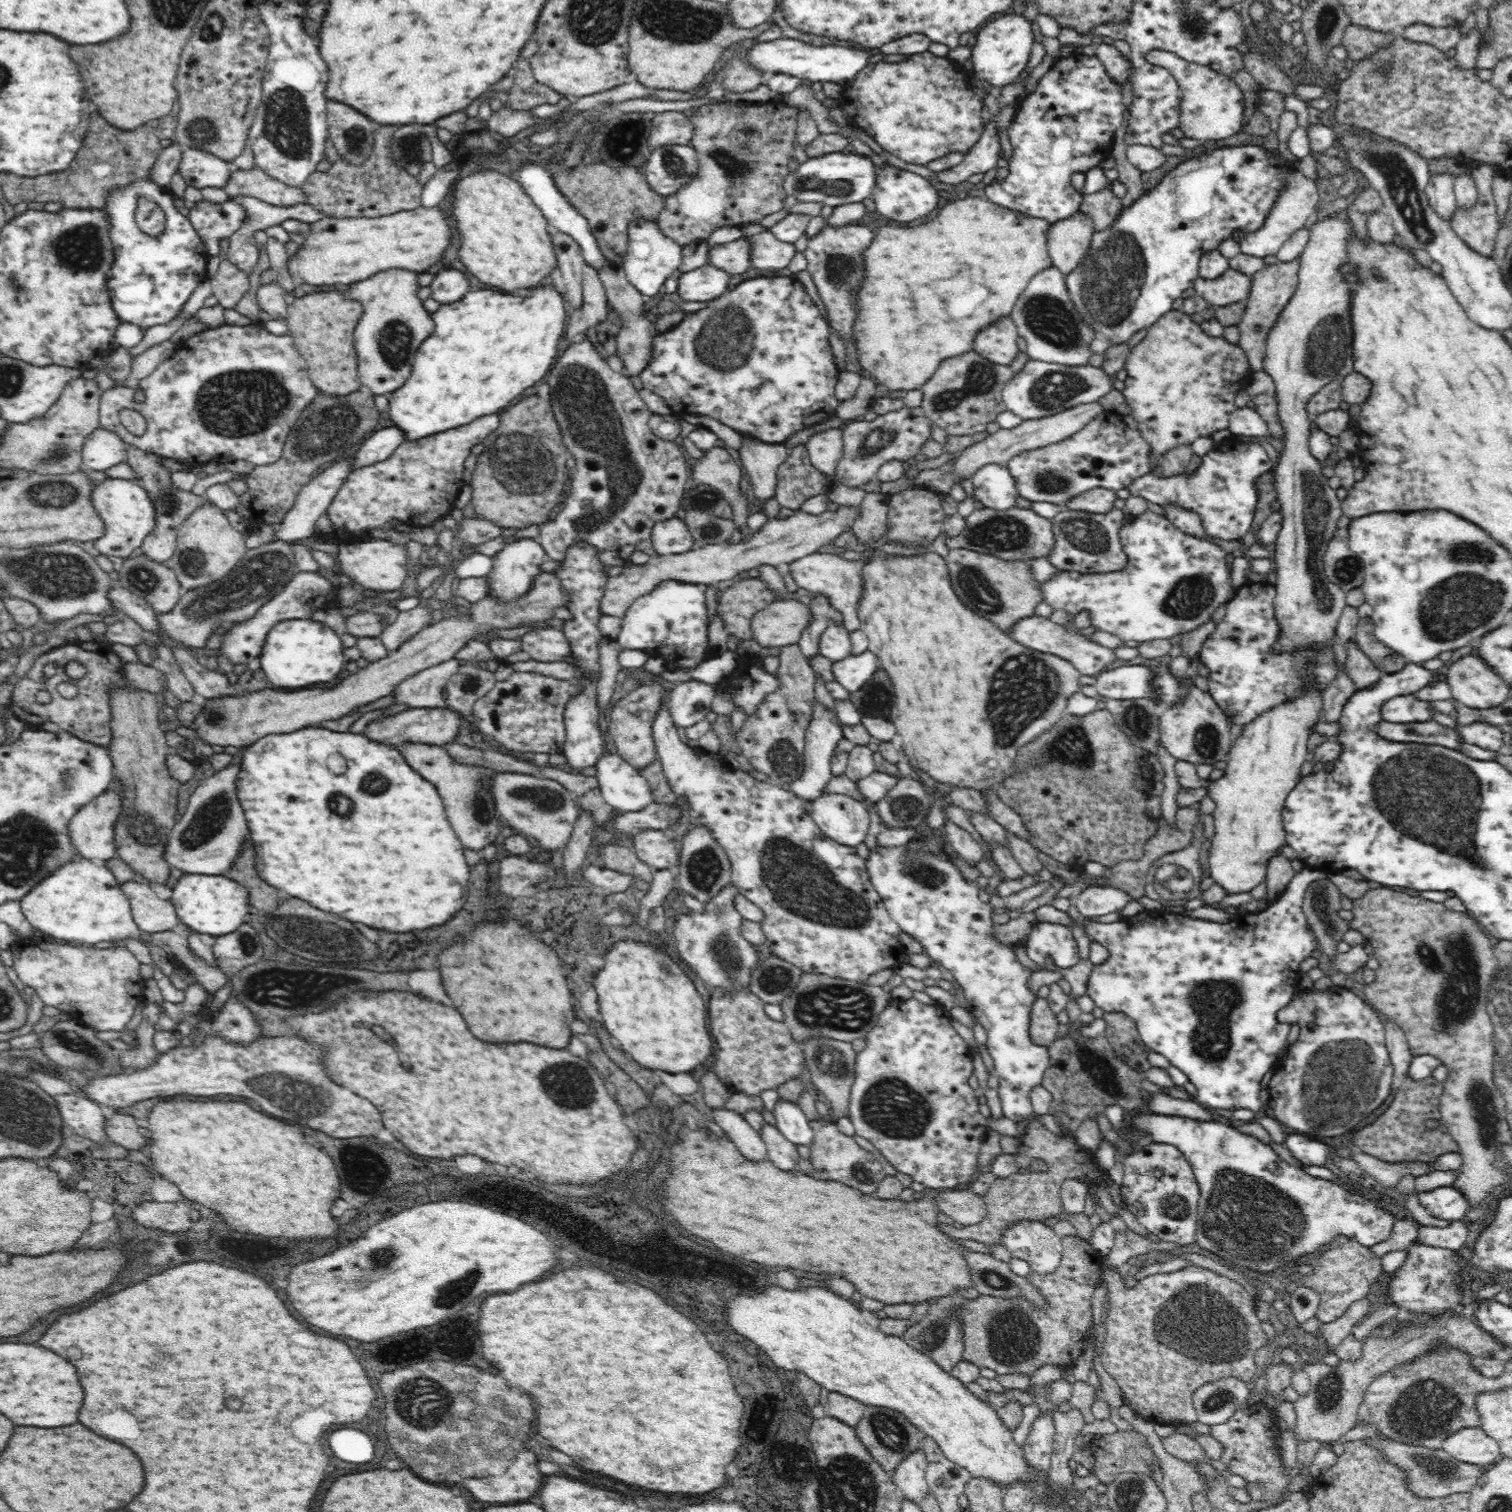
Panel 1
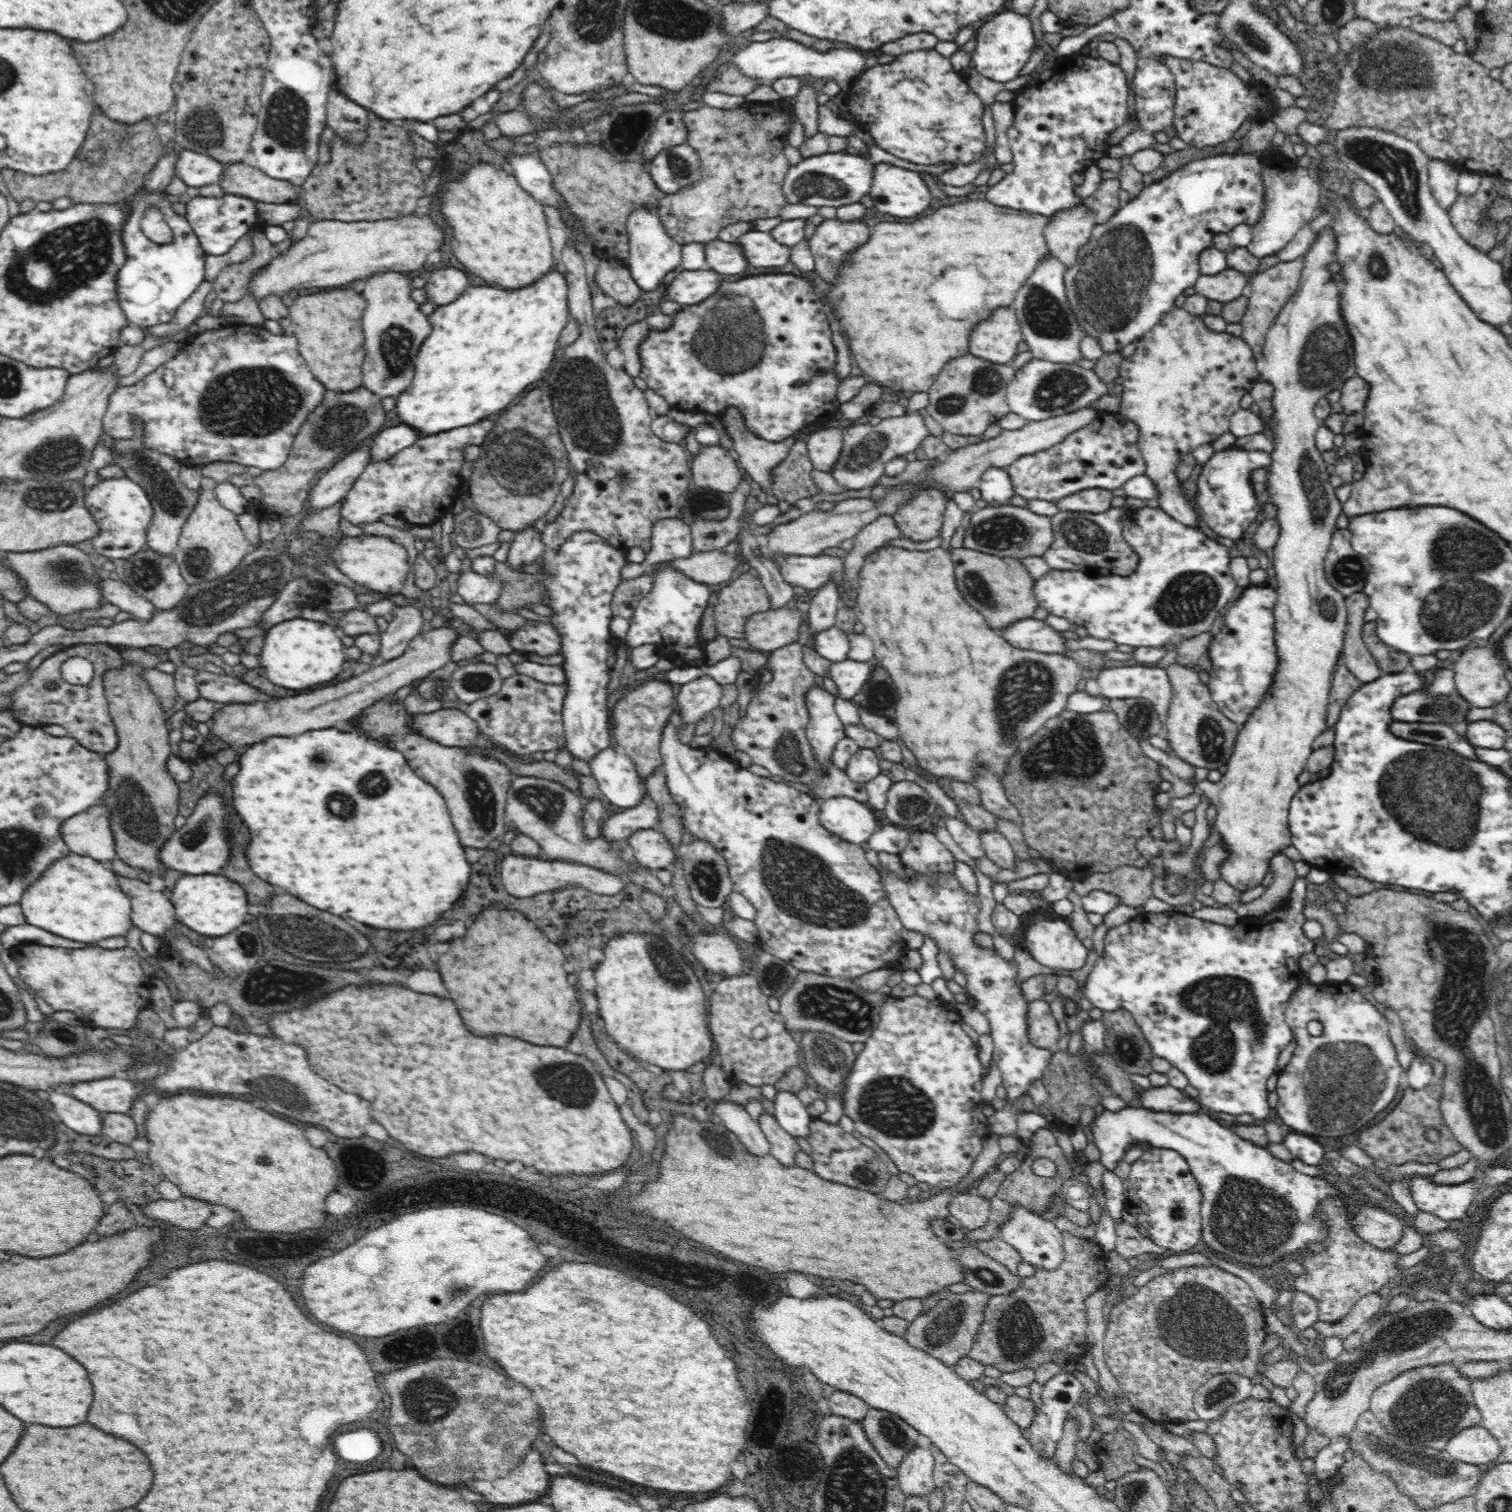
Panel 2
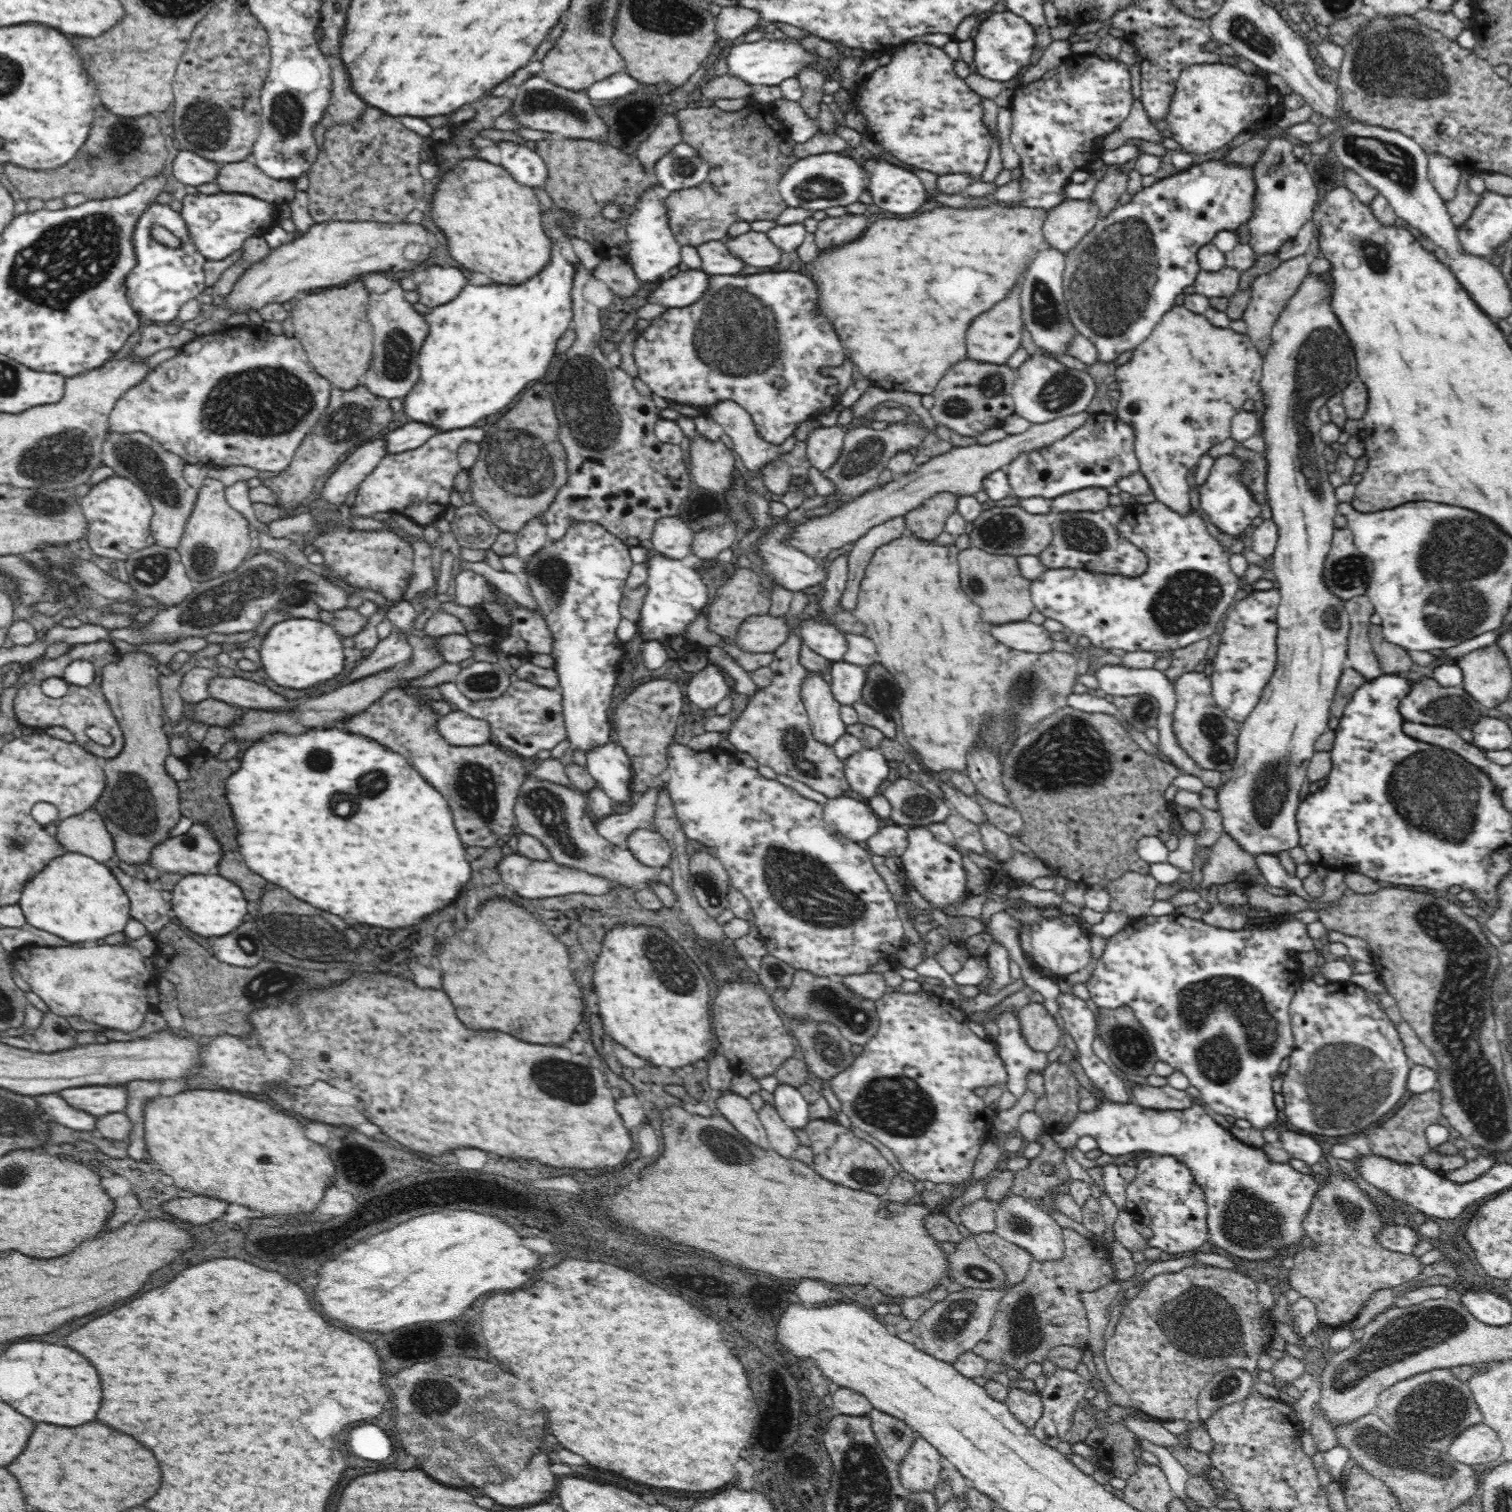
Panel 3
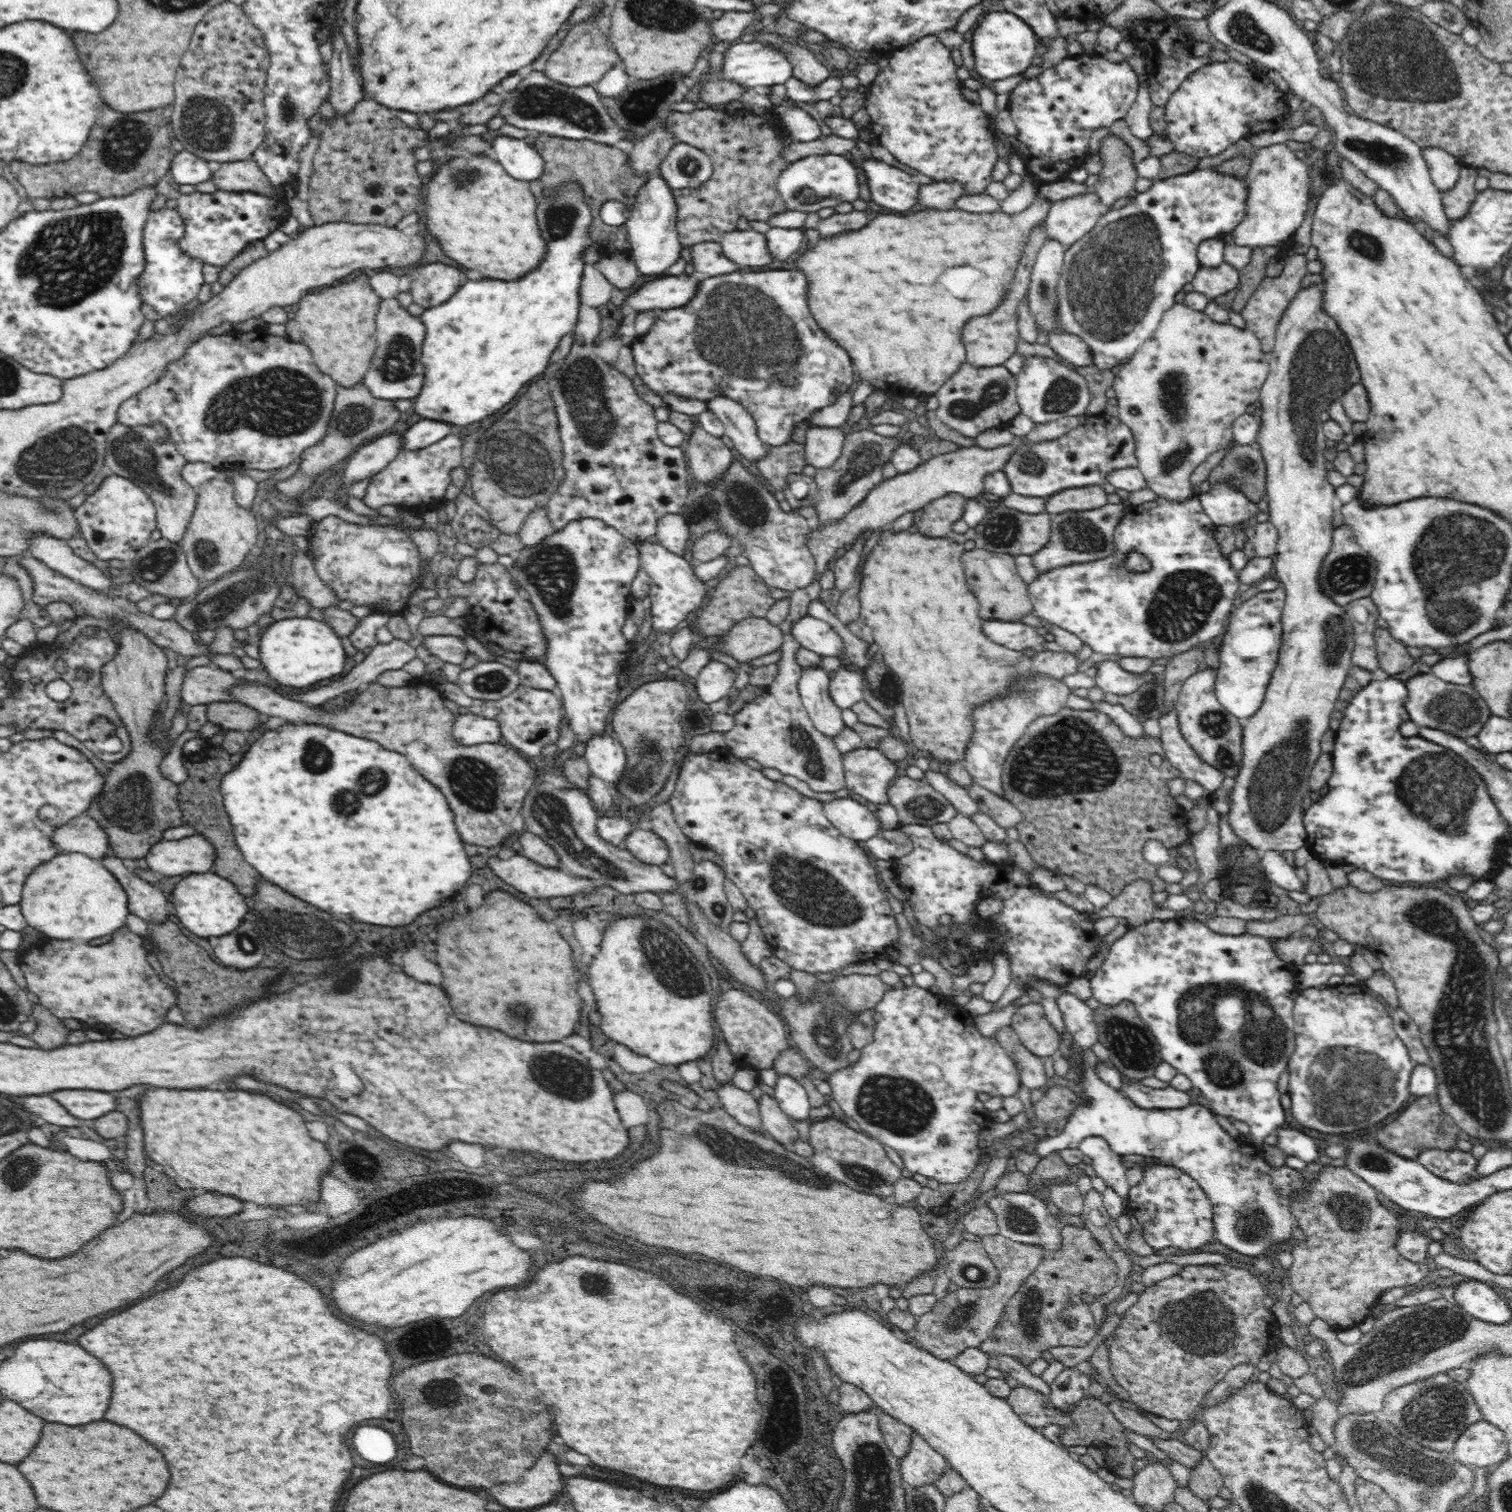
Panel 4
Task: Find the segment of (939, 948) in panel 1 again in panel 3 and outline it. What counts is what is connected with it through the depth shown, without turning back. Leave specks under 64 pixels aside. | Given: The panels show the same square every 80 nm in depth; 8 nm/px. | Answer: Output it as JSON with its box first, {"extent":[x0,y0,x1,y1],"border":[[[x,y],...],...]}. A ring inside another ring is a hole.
{"extent":[998,1012,1048,1097],"border":[[[1008,1012],[998,1020],[1000,1034],[998,1042],[999,1059],[1003,1062],[1003,1071],[1007,1074],[1007,1090],[1020,1097],[1026,1093],[1026,1076],[1030,1072],[1043,1072],[1048,1066],[1048,1056],[1034,1051],[1022,1035],[1021,1013]]]}

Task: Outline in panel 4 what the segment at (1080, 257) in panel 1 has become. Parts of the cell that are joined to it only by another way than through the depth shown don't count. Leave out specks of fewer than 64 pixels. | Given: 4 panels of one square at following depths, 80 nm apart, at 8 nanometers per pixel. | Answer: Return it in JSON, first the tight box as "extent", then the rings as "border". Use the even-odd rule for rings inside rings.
{"extent":[1044,190,1110,248],"border":[[[1093,190],[1052,203],[1044,222],[1046,236],[1066,248],[1090,232],[1097,220],[1110,209]]]}

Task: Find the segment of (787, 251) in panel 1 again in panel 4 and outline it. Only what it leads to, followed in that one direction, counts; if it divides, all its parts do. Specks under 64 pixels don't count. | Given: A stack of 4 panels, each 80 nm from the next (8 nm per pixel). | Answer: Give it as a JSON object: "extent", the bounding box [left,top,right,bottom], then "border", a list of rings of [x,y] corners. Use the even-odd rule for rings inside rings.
{"extent":[720,229,775,268],"border":[[[736,229],[728,234],[724,233],[721,238],[720,244],[724,250],[723,253],[739,268],[746,268],[746,266],[756,268],[756,266],[766,266],[770,262],[775,262],[772,260],[772,256],[768,254],[764,234],[760,234],[754,229]]]}

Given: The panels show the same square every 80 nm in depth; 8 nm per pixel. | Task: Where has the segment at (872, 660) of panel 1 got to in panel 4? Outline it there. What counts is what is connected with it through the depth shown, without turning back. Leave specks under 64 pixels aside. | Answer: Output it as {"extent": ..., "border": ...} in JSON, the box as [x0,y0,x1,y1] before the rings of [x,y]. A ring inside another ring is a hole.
{"extent":[828,666,864,709],"border":[[[841,666],[828,686],[833,703],[842,709],[851,708],[853,704],[862,701],[864,677],[862,671]]]}

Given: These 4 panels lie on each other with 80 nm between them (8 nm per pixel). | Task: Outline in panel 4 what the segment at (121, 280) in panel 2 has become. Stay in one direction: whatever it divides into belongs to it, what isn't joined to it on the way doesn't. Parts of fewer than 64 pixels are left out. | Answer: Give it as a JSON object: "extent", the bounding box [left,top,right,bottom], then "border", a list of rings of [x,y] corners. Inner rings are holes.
{"extent":[138,208,203,316],"border":[[[162,208],[150,211],[144,230],[142,230],[143,270],[138,276],[138,298],[150,304],[158,314],[170,316],[176,314],[184,304],[190,305],[192,298],[197,298],[202,285],[203,262],[193,255],[182,251],[176,240],[184,236],[185,226],[177,209]]]}

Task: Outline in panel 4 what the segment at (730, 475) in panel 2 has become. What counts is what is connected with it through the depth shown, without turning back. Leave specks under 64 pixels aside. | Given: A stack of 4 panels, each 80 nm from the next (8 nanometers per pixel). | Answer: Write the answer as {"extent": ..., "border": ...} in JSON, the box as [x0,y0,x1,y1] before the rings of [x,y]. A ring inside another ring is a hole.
{"extent":[686,417,733,485],"border":[[[694,417],[694,428],[689,434],[686,456],[687,466],[692,470],[691,477],[702,484],[716,485],[721,476],[733,464],[732,449],[718,437],[708,433]]]}

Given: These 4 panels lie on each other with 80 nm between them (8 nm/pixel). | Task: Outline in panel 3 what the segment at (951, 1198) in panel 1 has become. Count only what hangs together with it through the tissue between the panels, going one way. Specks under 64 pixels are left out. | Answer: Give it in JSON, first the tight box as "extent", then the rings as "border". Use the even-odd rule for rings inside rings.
{"extent":[960,1199,995,1235],"border":[[[979,1199],[975,1203],[966,1205],[960,1212],[961,1223],[974,1235],[994,1232],[995,1201]]]}

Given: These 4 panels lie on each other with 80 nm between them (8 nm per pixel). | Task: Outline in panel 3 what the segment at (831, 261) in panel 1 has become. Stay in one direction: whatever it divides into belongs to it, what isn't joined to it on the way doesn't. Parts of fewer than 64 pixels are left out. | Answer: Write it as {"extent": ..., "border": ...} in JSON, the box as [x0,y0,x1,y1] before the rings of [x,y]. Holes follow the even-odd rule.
{"extent":[814,213,866,250],"border":[[[846,213],[838,217],[826,217],[818,221],[814,242],[818,242],[820,250],[826,250],[830,246],[840,246],[844,242],[858,238],[866,228],[866,218],[858,214]]]}

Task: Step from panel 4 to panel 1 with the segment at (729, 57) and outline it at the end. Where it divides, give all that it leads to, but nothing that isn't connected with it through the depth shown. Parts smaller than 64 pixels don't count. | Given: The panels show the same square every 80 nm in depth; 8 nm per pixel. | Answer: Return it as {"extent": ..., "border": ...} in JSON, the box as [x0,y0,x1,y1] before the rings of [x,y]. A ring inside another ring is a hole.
{"extent":[746,37,868,87],"border":[[[780,37],[779,39],[762,42],[750,48],[750,52],[746,55],[746,63],[750,63],[754,69],[758,69],[760,73],[774,75],[778,73],[789,74],[804,82],[806,78],[812,80],[812,86],[818,87],[823,82],[834,82],[843,86],[855,78],[868,64],[868,54],[862,50],[854,50],[854,48],[842,48],[838,45],[820,46],[804,43],[798,39]]]}

